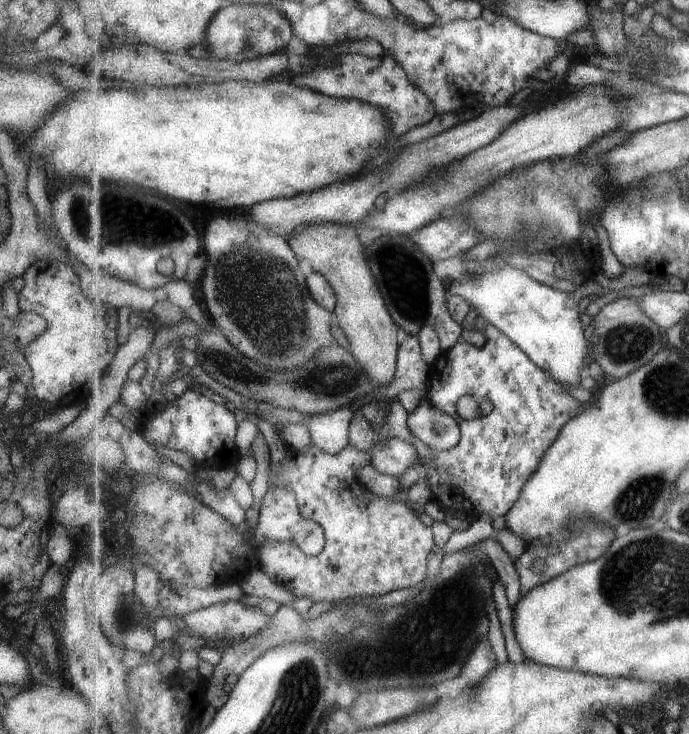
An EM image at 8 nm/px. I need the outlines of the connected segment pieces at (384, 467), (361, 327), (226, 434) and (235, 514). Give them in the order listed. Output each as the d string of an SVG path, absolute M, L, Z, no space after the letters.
M390 438L374 447L372 464L380 473L402 477L419 464L420 452L414 442Z
M321 223L320 225L307 225L299 227L294 232L289 232L288 238L293 250L304 259L308 259L316 272L330 280L339 297L339 304L335 315L340 326L351 345L351 352L363 370L380 387L394 382L399 368L400 350L403 343L400 341L400 328L391 309L388 307L387 298L383 296L364 244L360 242L362 232L358 227L340 225L337 223Z
M190 387L180 397L173 397L171 404L161 413L153 414L152 418L144 421L139 431L148 442L190 453L196 461L220 469L220 466L230 467L242 458L237 446L240 426L234 412L230 412L225 404L218 404L206 394Z
M199 482L198 491L198 500L201 499L208 507L211 507L221 516L224 516L232 525L235 525L236 529L240 529L243 526L244 509L239 502L235 500L231 486L228 486L223 494L220 494L216 489L210 488L208 484Z

